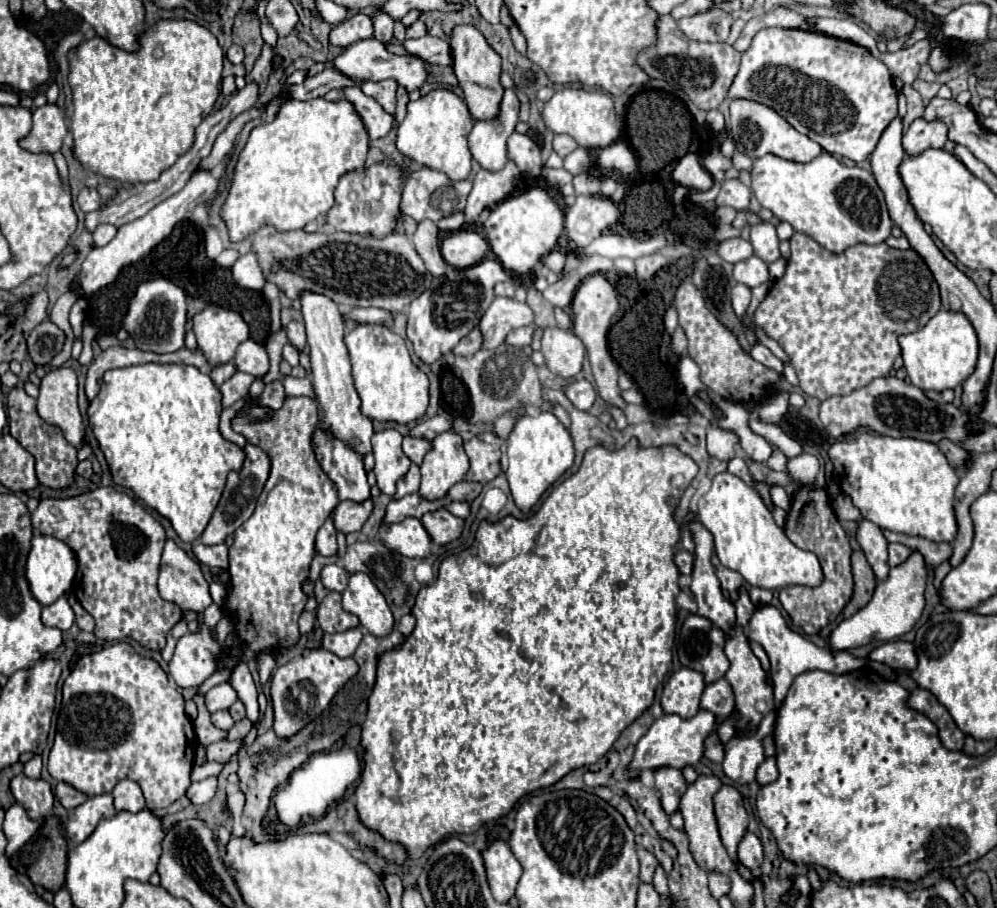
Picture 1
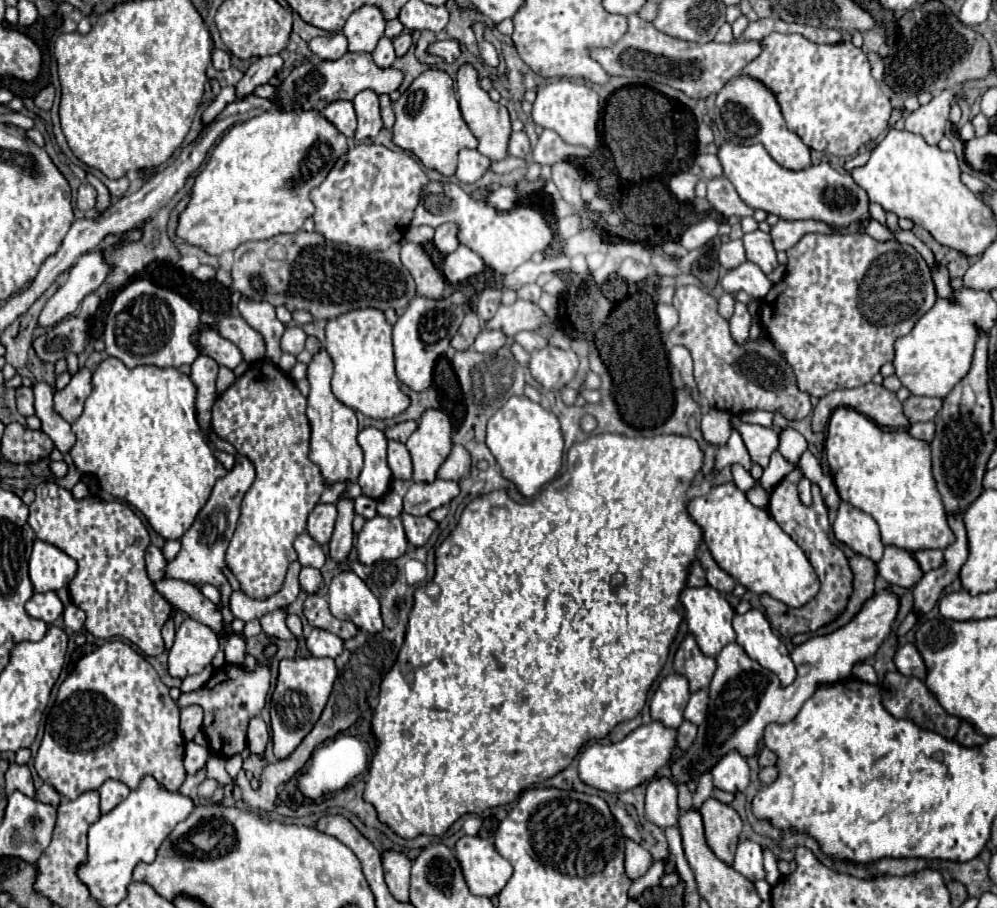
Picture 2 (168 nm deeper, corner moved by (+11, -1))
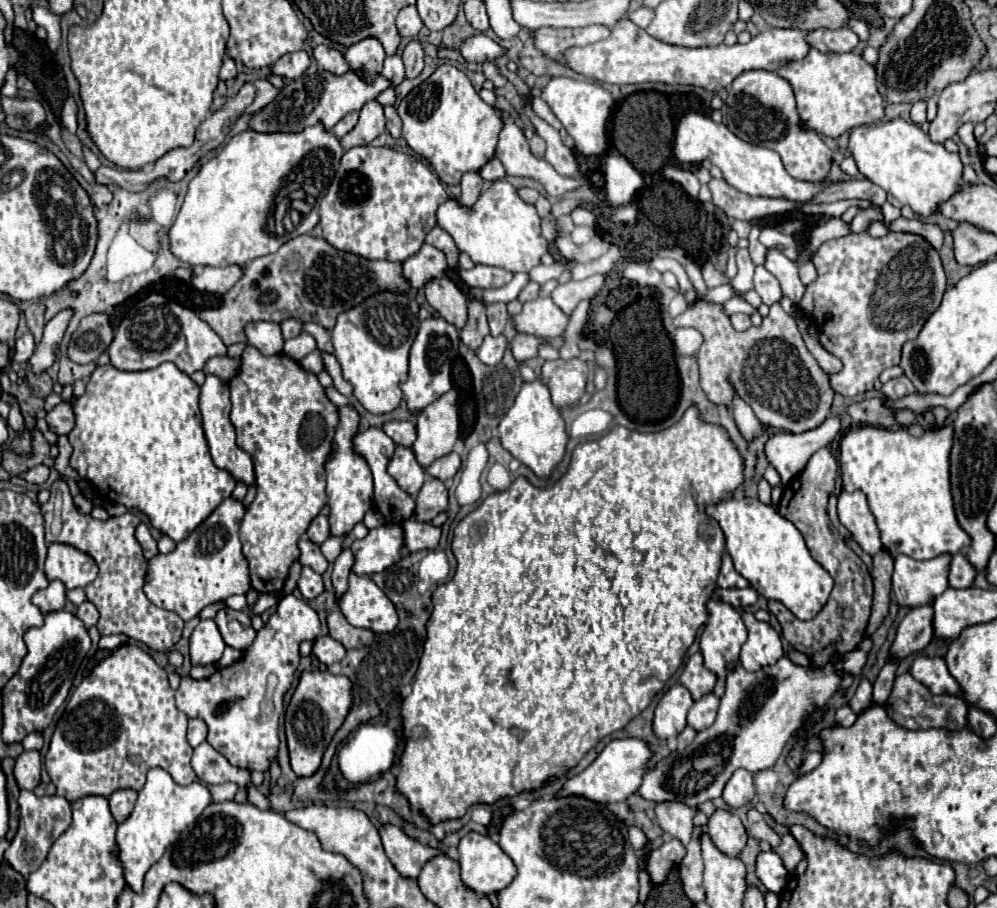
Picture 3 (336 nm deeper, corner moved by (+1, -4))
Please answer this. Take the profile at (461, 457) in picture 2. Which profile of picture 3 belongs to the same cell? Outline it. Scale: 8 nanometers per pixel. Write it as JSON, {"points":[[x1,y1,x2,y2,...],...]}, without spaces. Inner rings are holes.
{"points":[[450,452,450,454,434,460,430,466,426,466,426,474,444,482,444,480,452,480,454,474,458,472,458,468,460,468,460,456,456,452]]}

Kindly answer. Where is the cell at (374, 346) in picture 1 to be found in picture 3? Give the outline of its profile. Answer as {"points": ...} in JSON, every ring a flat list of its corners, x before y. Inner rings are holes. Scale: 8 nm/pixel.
{"points":[[362,304,342,312,338,316,338,322,332,330,332,344,334,344,334,356,340,362,342,376,354,386,354,398,372,414,386,414,398,408,402,402,402,392,400,392,400,380,408,376,408,352,416,336,416,314,412,314,412,336,406,338,400,346,386,346,380,344,366,326,364,320,366,308]]}

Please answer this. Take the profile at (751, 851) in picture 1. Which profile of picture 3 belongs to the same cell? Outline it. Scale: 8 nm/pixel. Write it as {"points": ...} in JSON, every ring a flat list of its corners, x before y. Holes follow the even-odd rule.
{"points":[[760,852,756,858,756,874,760,878,760,882,766,886,766,890,770,892,780,892,786,884,788,878,788,870,784,868,782,858,776,852]]}

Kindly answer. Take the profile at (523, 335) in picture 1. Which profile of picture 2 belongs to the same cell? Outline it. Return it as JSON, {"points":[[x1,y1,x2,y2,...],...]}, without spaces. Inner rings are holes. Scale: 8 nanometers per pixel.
{"points":[[482,329,474,341,474,349,482,353,494,353,506,345,506,335,502,331,486,331]]}

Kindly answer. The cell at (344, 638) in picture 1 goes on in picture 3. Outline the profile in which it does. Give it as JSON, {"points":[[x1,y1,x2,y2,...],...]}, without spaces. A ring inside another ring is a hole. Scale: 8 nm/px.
{"points":[[318,636,312,642,312,654,326,666,342,660,346,656,346,650,340,642,336,642,332,636]]}

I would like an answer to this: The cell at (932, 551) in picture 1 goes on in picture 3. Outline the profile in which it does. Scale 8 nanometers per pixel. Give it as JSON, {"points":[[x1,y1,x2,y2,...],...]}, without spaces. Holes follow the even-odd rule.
{"points":[[956,554,952,558,952,568,950,568,950,586,952,588,970,588,976,578,976,570,968,562,964,554]]}

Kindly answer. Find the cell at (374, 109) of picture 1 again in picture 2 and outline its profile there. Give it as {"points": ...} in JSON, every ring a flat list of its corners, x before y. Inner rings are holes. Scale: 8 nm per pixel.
{"points":[[332,101,324,107,324,117,338,129,342,131,348,139,354,139,356,131,356,111,352,101]]}

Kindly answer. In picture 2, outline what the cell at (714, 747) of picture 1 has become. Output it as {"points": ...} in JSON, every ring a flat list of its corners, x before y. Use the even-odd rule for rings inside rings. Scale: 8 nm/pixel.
{"points":[[684,721,684,723,678,727,678,747,680,747,682,751,690,749,692,743,694,743,694,739,696,739,696,733,698,733,698,727,696,727,694,723,690,723,690,721]]}

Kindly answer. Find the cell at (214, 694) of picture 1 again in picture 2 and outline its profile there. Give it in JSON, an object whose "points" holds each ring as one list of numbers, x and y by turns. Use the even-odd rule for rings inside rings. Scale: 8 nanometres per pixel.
{"points":[[190,705,180,711,180,731,184,739,192,739,200,729,202,729,202,707,200,705]]}

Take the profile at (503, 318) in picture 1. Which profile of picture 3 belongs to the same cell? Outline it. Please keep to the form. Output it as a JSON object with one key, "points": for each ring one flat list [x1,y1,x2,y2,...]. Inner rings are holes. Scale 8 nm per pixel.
{"points":[[540,296,532,302,526,302,522,312,514,316,518,332,534,336,562,336,568,324,568,316,546,296]]}

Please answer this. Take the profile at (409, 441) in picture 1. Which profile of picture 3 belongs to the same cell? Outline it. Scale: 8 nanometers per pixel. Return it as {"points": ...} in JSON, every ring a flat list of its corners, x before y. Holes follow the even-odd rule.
{"points":[[396,446,394,456,388,462,388,474,398,482,402,490,416,496,424,484,424,468,418,464,414,452,406,446]]}

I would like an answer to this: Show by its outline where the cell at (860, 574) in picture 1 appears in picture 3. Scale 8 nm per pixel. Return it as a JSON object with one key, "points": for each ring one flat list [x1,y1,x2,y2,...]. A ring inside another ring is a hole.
{"points":[[880,550,878,554,874,554,874,568,872,568,874,604,872,604,872,616,866,628,866,636,874,634,888,614,890,592,892,592,892,572,894,572,894,558,890,556,890,552]]}

